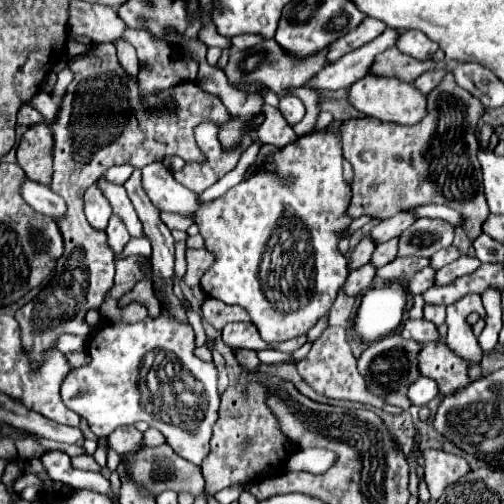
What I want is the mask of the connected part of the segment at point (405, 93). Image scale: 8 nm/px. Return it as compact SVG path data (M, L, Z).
M367 74L365 78L361 78L359 82L351 86L349 100L359 112L371 118L379 118L381 122L395 122L395 124L411 126L423 120L423 116L427 116L427 96L421 94L411 82L403 82L395 78L379 78L379 76Z

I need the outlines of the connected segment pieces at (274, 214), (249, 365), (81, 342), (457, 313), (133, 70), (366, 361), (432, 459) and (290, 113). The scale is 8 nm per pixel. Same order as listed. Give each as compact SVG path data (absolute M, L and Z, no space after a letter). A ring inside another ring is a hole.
M335 120L325 130L315 130L297 138L293 144L275 152L265 170L237 184L221 198L205 204L199 204L197 194L173 180L171 170L165 168L161 162L151 162L141 170L143 188L159 210L195 214L195 224L199 226L201 236L205 238L207 250L213 252L217 258L215 264L203 274L199 284L205 296L245 308L251 316L251 322L255 324L255 328L267 344L279 344L289 338L307 334L315 326L315 322L329 312L341 286L347 280L347 260L337 250L337 244L339 234L351 224L351 218L345 214L351 202L351 188L343 178L345 158L339 128L341 122ZM287 176L295 178L295 182L289 186L279 182L279 178Z
M233 350L233 352L235 352L235 358L237 358L237 362L239 362L239 366L243 370L257 372L261 362L259 362L259 358L257 358L257 354L253 350Z
M63 334L59 338L59 350L69 354L69 352L85 352L87 350L87 336L69 336L69 334Z
M469 294L463 300L459 300L457 304L447 306L447 326L449 332L445 336L445 344L451 346L451 350L463 358L469 360L471 364L479 364L481 362L481 348L477 344L477 338L471 332L471 326L467 324L467 314L477 312L481 318L485 318L485 308L481 304L481 296L479 294Z
M117 40L117 42L113 44L117 49L117 57L123 70L125 70L125 74L131 76L131 78L137 78L137 74L139 74L139 64L137 64L135 48L128 42L124 42L124 40Z
M389 334L377 340L375 344L371 344L359 356L359 362L357 362L359 372L367 380L367 388L377 396L383 396L385 392L391 392L391 390L405 392L407 386L419 378L419 370L417 370L419 350L421 350L421 344L417 344L415 340L405 340L399 334Z
M425 448L423 460L425 460L425 484L433 500L439 500L447 486L455 484L459 478L471 472L471 466L463 456L443 452L437 448Z
M285 96L285 98L281 98L281 102L279 102L279 110L281 110L281 114L285 116L285 120L293 126L293 124L297 124L297 122L301 122L303 120L303 116L305 116L305 106L303 106L303 102L297 98L297 96Z

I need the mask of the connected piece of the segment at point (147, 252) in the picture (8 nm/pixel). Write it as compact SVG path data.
M131 238L127 242L127 246L123 248L123 252L119 252L119 256L115 256L115 260L121 260L121 258L127 258L127 256L145 256L150 257L152 252L151 244L147 238Z

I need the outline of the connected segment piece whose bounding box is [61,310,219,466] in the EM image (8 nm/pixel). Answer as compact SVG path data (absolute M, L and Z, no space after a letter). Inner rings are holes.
M161 310L161 314L157 318L145 318L143 322L137 324L105 324L101 326L95 336L89 342L89 354L91 354L91 364L79 370L73 370L61 388L63 394L63 402L67 408L71 408L73 412L77 412L81 418L85 418L89 422L89 428L95 432L97 438L107 438L115 428L119 426L127 426L127 424L137 424L137 422L147 422L151 428L157 428L163 436L165 442L173 448L175 454L179 454L181 458L193 462L193 464L201 464L205 460L205 456L209 454L209 440L211 440L211 428L217 420L217 410L219 410L219 394L217 394L217 368L213 362L203 362L199 358L195 358L193 354L195 350L195 336L193 336L193 328L189 324L179 324L167 310ZM167 358L177 358L181 362L183 374L193 378L193 386L185 388L185 392L197 392L197 398L187 398L183 392L175 392L175 398L169 398L167 394L167 402L155 406L155 392L159 390L161 394L161 386L159 382L155 382L155 376L161 368L161 364Z

